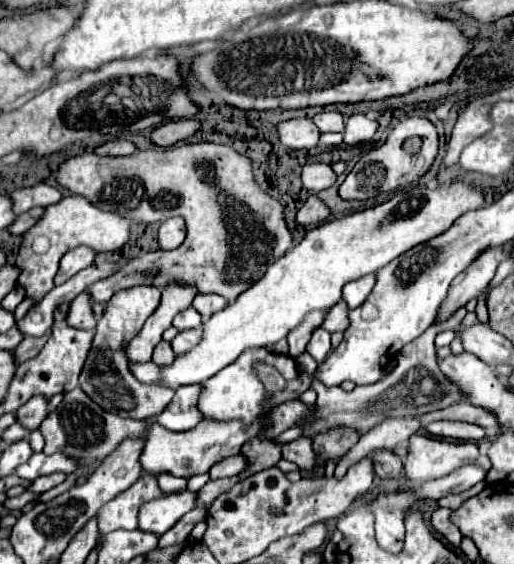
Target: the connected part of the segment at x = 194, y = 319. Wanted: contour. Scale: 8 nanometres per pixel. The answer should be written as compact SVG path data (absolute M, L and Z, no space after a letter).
M188 307L186 311L182 311L182 313L178 313L178 315L174 317L174 327L176 327L178 331L192 329L192 327L200 327L200 325L202 325L202 321L200 321L198 311L194 311L194 307Z

